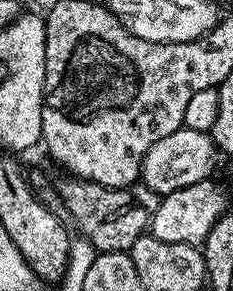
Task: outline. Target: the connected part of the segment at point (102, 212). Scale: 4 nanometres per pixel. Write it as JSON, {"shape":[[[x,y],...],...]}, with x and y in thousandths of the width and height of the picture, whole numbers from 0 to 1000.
{"shape":[[[309,601],[253,615],[240,639],[305,729],[318,777],[339,780],[352,818],[382,828],[412,866],[549,866],[579,828],[627,804],[648,756],[644,722],[584,698],[558,653],[459,646]]]}

